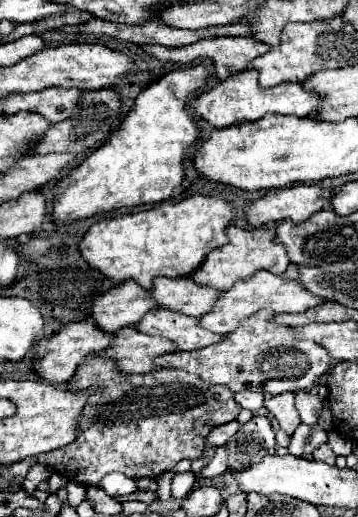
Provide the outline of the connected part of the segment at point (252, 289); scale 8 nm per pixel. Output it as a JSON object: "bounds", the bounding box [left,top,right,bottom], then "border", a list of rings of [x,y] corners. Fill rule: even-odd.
{"bounds":[199,269,325,335],"border":[[[263,269],[263,271],[257,271],[251,279],[243,281],[243,283],[235,283],[235,287],[225,291],[223,301],[219,301],[215,305],[215,311],[211,311],[211,315],[201,317],[199,321],[209,331],[219,333],[219,335],[227,335],[227,333],[235,331],[243,319],[251,317],[259,309],[273,309],[275,313],[303,313],[303,311],[307,311],[311,307],[317,307],[319,303],[325,303],[325,299],[319,297],[319,295],[313,295],[311,291],[307,291],[301,285],[301,281],[283,279],[283,277],[273,275],[273,273]]]}

